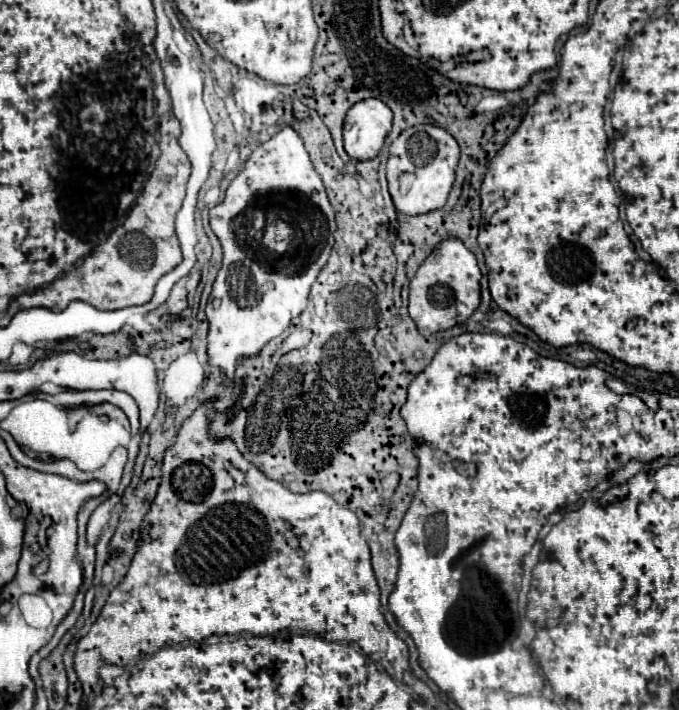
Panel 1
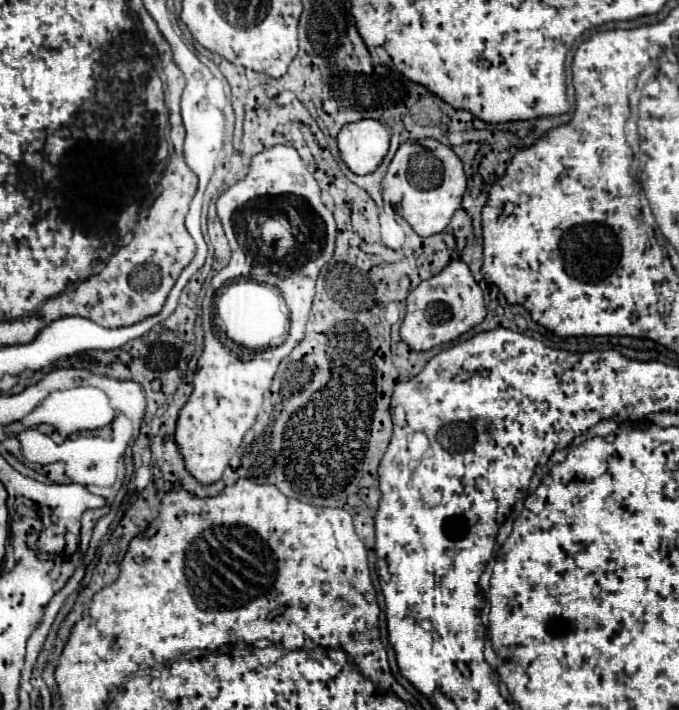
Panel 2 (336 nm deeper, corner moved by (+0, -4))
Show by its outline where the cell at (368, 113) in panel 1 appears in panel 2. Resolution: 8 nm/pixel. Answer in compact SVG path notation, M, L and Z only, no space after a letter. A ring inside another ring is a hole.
M362 119L348 123L338 133L342 161L356 175L372 173L384 159L390 147L390 133L380 121Z

